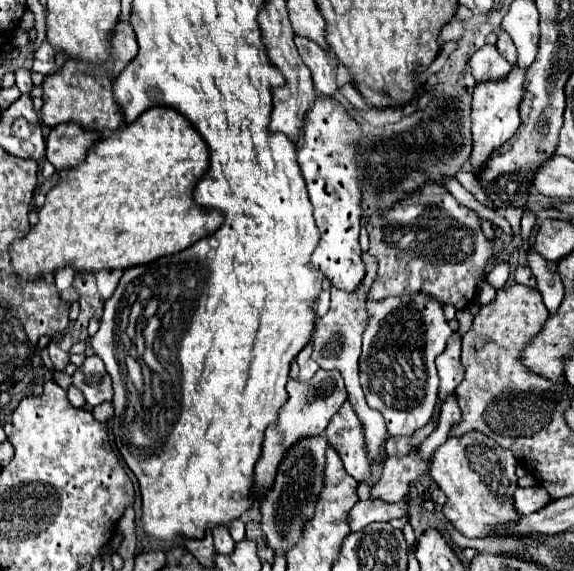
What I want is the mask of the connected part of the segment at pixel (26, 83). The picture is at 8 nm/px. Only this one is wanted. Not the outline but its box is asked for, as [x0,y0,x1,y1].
[16,68,32,94]

